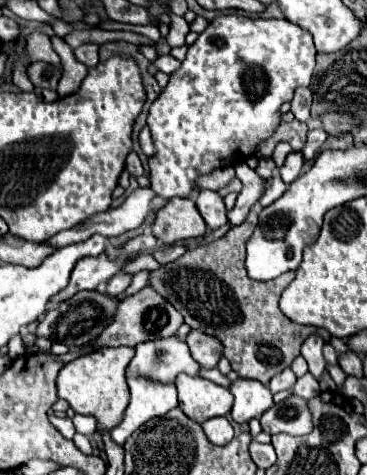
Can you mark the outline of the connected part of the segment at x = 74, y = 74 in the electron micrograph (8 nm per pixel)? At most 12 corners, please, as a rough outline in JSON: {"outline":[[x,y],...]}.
{"outline":[[54,35],[51,43],[61,58],[59,96],[73,94],[87,67],[75,60],[71,46]]}

